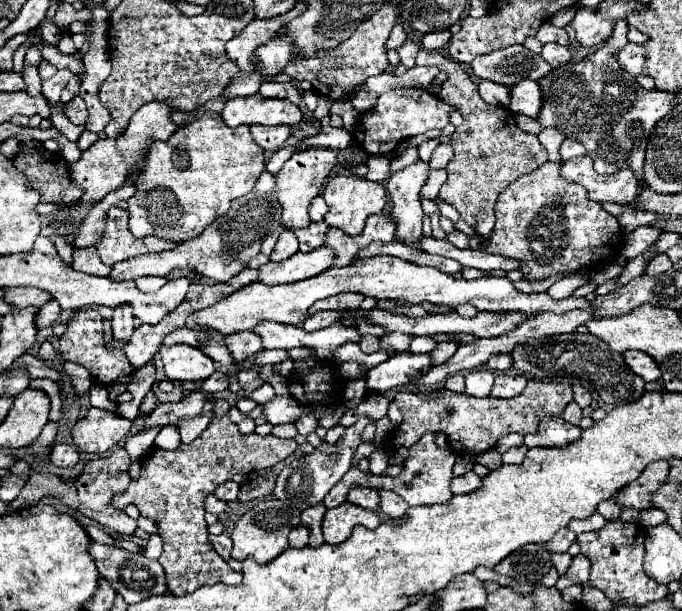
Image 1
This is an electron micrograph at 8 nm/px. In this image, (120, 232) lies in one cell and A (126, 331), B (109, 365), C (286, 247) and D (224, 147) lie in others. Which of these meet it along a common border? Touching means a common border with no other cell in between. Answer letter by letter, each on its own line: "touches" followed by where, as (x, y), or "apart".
A: apart
B: apart
C: apart
D: touches (145, 235)

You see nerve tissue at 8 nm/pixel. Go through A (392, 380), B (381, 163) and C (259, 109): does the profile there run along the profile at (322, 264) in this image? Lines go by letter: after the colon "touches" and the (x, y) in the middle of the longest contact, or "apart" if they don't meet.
A: apart
B: apart
C: apart

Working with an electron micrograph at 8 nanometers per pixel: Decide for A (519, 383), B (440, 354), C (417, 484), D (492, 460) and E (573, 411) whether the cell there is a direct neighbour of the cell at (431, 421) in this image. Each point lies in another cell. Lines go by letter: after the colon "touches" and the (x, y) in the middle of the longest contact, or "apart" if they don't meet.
A: touches (511, 397)
B: apart
C: touches (421, 436)
D: touches (484, 451)
E: touches (565, 407)

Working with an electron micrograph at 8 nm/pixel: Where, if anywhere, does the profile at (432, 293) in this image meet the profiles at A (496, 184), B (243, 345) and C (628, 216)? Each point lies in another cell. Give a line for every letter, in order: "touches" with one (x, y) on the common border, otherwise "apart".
A: apart
B: touches (238, 331)
C: apart

